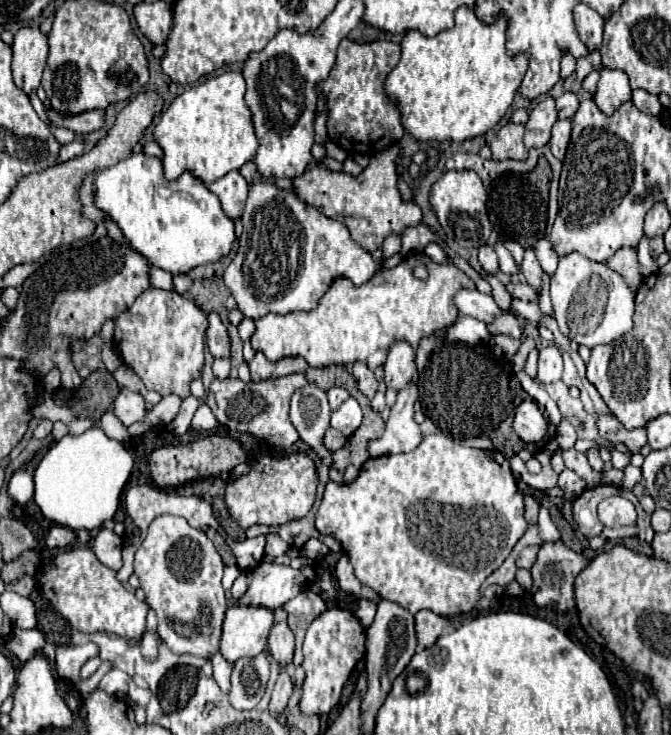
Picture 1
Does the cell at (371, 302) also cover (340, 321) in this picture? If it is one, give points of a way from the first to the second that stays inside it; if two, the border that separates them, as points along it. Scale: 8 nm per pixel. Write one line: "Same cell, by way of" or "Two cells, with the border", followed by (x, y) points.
Same cell, by way of (356, 317)

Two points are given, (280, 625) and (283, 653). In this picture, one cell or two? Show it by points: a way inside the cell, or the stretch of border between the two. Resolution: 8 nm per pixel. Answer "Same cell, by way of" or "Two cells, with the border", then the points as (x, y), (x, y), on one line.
Same cell, by way of (280, 639)

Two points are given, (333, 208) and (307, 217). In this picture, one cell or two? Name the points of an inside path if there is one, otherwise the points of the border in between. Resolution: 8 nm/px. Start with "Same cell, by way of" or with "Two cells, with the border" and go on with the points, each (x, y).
Two cells, with the border (292, 189), (300, 200), (317, 208), (324, 216), (342, 222), (344, 226), (347, 226), (351, 237), (362, 248), (372, 253)

